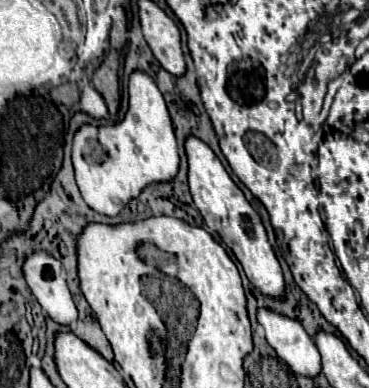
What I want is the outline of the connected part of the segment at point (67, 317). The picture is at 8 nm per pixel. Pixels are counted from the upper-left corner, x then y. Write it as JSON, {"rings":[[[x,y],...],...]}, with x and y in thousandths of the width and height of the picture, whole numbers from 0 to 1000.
{"rings":[[[100,644],[68,665],[62,711],[111,794],[149,830],[192,835],[209,825],[209,794],[198,784],[165,691],[165,675],[154,675],[138,655]]]}

